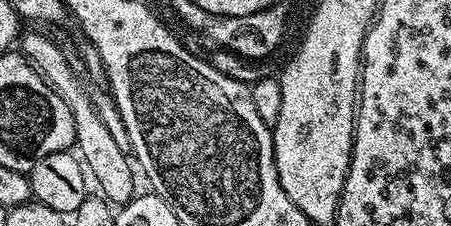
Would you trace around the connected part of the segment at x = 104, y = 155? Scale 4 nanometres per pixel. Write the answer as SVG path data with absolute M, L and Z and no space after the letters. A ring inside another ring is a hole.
M24 32L21 37L21 45L23 41L22 55L43 76L45 83L49 87L53 87L53 91L57 91L57 95L61 95L61 99L65 101L65 107L71 109L73 127L75 128L74 148L81 158L86 172L90 174L93 181L93 176L95 176L95 181L99 184L100 189L98 192L112 206L122 207L126 205L137 193L137 188L135 189L136 170L133 168L132 158L125 152L121 141L121 146L119 146L118 139L111 134L111 129L103 122L102 115L95 110L94 105L87 98L82 85L75 78L74 67L67 62L67 57L63 54L62 47L57 42L50 41L43 33L26 33ZM122 148L125 154L123 154Z

